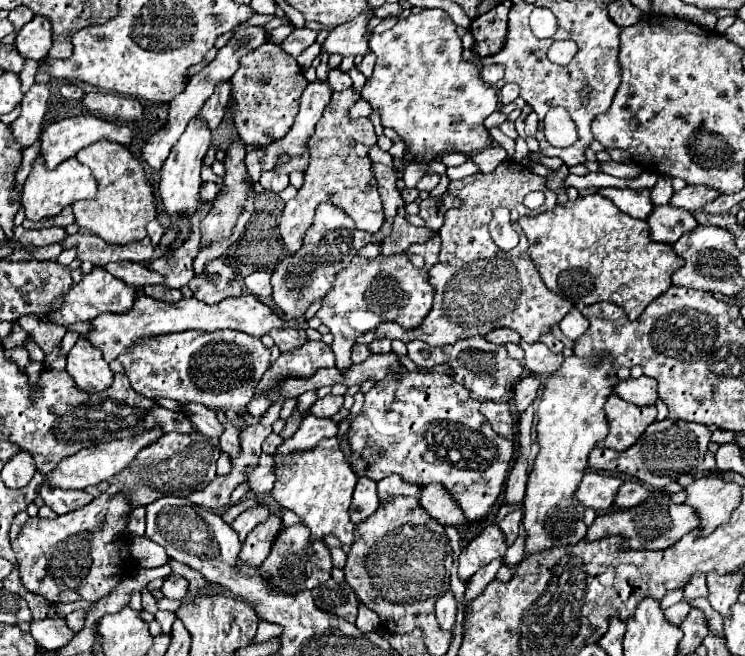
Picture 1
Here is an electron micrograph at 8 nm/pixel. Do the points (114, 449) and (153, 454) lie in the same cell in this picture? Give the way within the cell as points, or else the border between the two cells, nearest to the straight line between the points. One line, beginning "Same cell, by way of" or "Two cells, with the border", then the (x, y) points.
Two cells, with the border (85, 489), (109, 480), (111, 476), (124, 470), (143, 448), (146, 448), (149, 444), (154, 444), (164, 434)

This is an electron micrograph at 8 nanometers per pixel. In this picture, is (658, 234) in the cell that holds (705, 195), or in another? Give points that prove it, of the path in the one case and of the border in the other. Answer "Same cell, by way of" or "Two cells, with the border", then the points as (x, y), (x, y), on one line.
Two cells, with the border (669, 204), (671, 206), (674, 206), (675, 208), (682, 208), (683, 210), (686, 210), (687, 212), (693, 214)

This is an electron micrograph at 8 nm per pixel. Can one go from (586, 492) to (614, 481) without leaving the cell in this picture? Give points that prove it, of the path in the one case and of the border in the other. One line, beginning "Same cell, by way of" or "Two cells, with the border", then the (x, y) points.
Same cell, by way of (599, 488)

